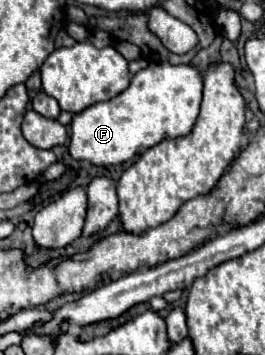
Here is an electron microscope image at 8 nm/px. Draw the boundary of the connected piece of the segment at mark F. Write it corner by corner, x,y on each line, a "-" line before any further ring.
160,62
160,64
150,64
148,68
140,70
138,74
132,76
130,86
118,94
116,98
108,102
98,102
88,106
84,112
74,114
70,122
70,144
68,152
74,160
86,160
94,166
116,166
126,160
132,160
158,144
164,138
178,138
188,134
194,128
198,110
200,110
200,100
202,100
202,74
190,66
190,64
180,64
172,66
170,62

